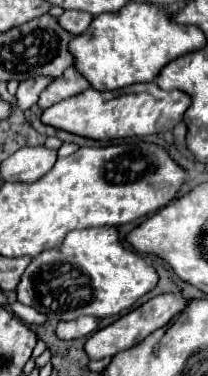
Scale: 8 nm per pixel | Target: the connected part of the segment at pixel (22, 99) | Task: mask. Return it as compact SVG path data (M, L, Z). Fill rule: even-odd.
M37 77L37 79L29 79L29 81L19 83L19 89L17 89L17 107L25 111L25 109L29 109L31 105L35 105L37 99L39 99L39 93L41 93L51 81L53 81L53 79L41 79L41 77Z

